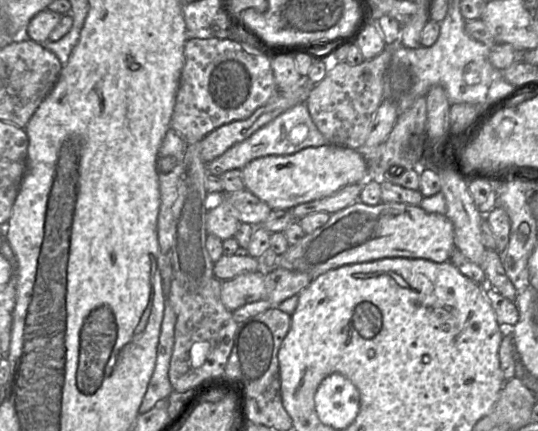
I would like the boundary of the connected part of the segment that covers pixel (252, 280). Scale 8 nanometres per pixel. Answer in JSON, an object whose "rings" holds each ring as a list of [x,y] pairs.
{"rings":[[[260,272],[242,273],[221,283],[221,301],[231,312],[264,299],[267,299],[267,288],[265,276]]]}

